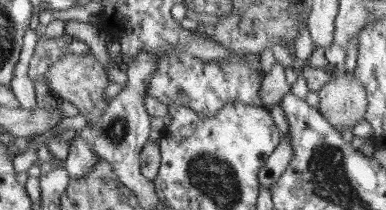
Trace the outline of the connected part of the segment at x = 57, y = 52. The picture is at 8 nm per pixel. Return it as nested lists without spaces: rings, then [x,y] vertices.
[[[43,33],[40,36],[43,37],[38,39],[34,54],[29,61],[28,76],[32,79],[32,83],[40,81],[50,89],[50,83],[48,83],[46,75],[52,64],[67,55],[90,54],[90,50],[84,42],[73,38],[67,33],[52,40],[46,39]]]

